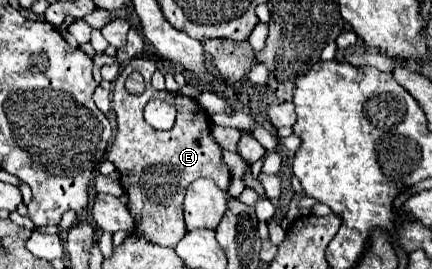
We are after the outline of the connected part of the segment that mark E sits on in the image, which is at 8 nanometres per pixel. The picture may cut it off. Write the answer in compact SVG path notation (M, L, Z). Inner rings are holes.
M133 58L117 76L113 86L113 110L117 116L117 136L107 150L107 160L119 168L119 178L123 190L129 194L129 210L137 218L137 234L145 236L153 244L175 246L185 234L183 220L183 198L185 190L197 178L211 178L221 190L229 188L231 172L223 162L223 152L213 138L211 120L207 112L183 94L159 92L151 86L151 74L155 72L155 62L147 58ZM131 72L139 72L145 80L145 92L135 96L125 90L125 78ZM159 98L177 110L175 126L167 132L151 128L143 118L143 108L149 100Z

